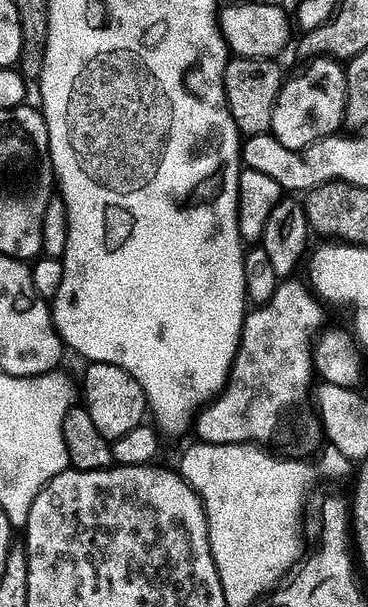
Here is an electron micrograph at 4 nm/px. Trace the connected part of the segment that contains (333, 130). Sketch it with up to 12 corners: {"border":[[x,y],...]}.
{"border":[[312,59],[283,84],[271,134],[300,151],[335,136],[347,70]]}

